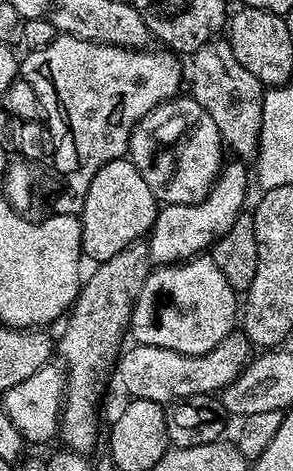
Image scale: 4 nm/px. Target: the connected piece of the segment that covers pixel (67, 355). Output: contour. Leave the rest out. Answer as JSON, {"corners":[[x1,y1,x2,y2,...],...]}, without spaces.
{"corners":[[148,242,128,243,123,249,119,249,119,253,115,253,115,257,107,257,107,261,96,264,92,269,94,271,90,275,88,272,77,296,77,302,71,308,71,314,68,316,69,324,66,325,61,339,59,335,55,343,59,359,61,355,62,361,65,362,63,371,67,376,59,420,59,439,65,442,62,444,68,450,78,453,89,453,97,443,97,402,101,399,101,375,118,366,119,356,123,351,123,347,120,347,121,338,127,335,133,304,136,303,141,286,145,284,145,278,151,270]]}

